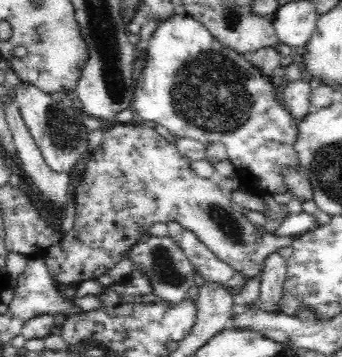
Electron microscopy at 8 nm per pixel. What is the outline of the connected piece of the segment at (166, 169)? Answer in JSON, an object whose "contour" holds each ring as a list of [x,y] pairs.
{"contour":[[[115,123],[103,133],[100,146],[93,151],[86,164],[81,182],[75,189],[75,221],[71,233],[65,235],[59,244],[49,247],[41,256],[51,277],[60,287],[96,279],[109,273],[128,252],[141,242],[143,235],[155,223],[177,222],[185,230],[195,233],[202,243],[220,260],[232,269],[241,272],[247,281],[262,271],[266,257],[279,248],[290,247],[293,237],[279,237],[275,233],[258,231],[242,214],[240,205],[233,204],[227,193],[207,178],[200,178],[175,144],[165,140],[155,129],[140,123]]]}

